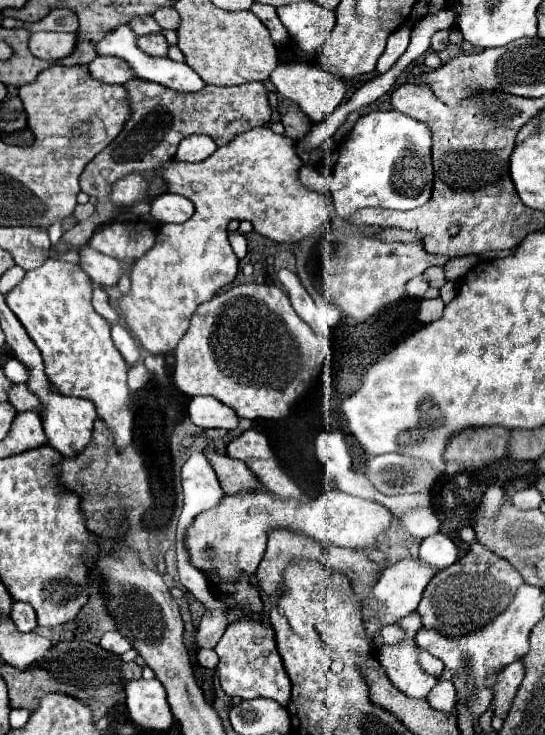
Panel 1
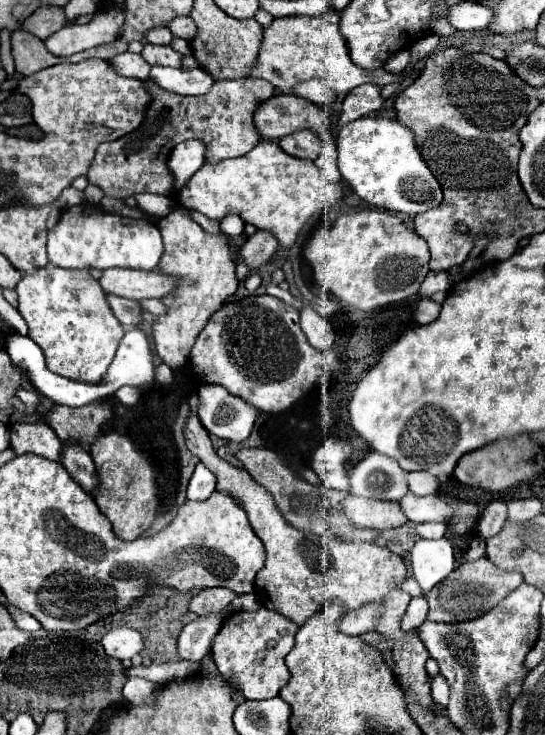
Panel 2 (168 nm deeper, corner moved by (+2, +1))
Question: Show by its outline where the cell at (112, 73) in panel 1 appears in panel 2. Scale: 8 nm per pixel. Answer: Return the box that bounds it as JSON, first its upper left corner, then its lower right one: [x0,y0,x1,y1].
[110,53,150,81]

